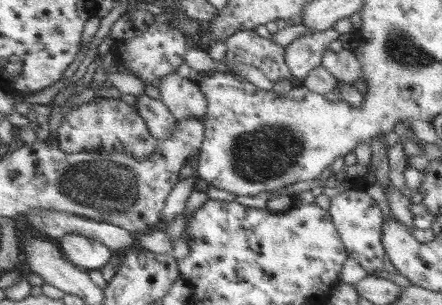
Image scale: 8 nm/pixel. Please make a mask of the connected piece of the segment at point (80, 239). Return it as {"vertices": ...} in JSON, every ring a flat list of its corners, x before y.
{"vertices":[[68,234,58,240,66,258,84,270,101,271,110,265,114,258,114,250,98,239,86,235]]}

